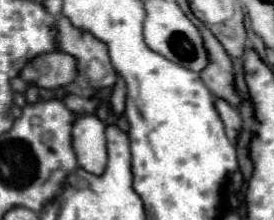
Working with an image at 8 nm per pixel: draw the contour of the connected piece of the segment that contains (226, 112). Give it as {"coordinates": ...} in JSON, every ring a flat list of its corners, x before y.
{"coordinates":[[215,99,215,105,217,105,217,111,223,119,223,125,225,125,225,133,229,137,229,141,233,145,237,145,237,137,239,137,239,131,243,129,243,121,241,121,241,115,237,109,233,109,231,105,225,105,225,101,221,99]]}

